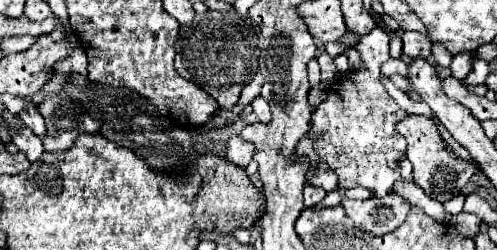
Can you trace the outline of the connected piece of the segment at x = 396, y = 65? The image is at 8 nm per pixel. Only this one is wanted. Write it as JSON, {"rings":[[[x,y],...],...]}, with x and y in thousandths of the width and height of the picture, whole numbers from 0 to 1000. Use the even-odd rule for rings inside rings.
{"rings":[[[779,240],[771,264],[767,264],[767,288],[775,304],[787,304],[787,296],[807,296],[811,312],[823,312],[823,264],[811,248],[811,240]]]}

